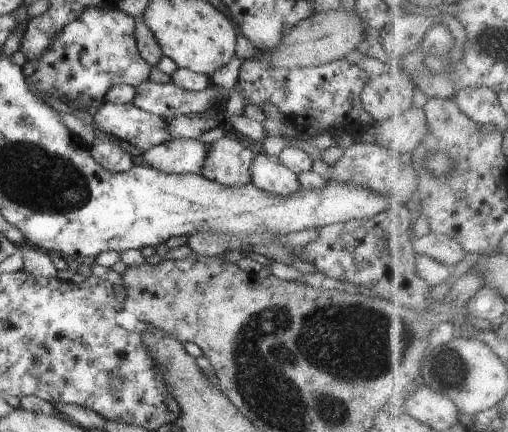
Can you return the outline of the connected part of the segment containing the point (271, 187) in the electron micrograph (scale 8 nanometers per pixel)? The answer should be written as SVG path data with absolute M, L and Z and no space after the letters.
M257 155L250 172L256 188L277 197L293 195L302 188L298 176L280 164L275 156Z

